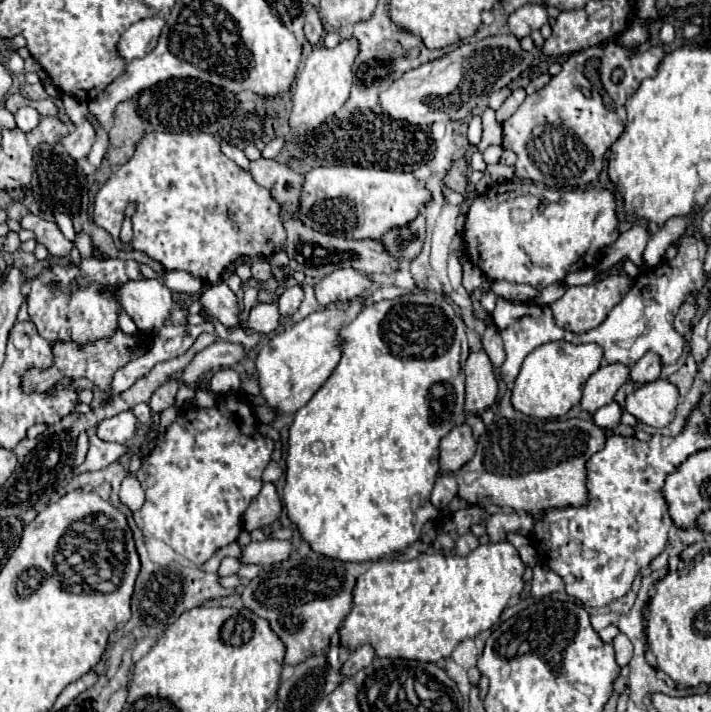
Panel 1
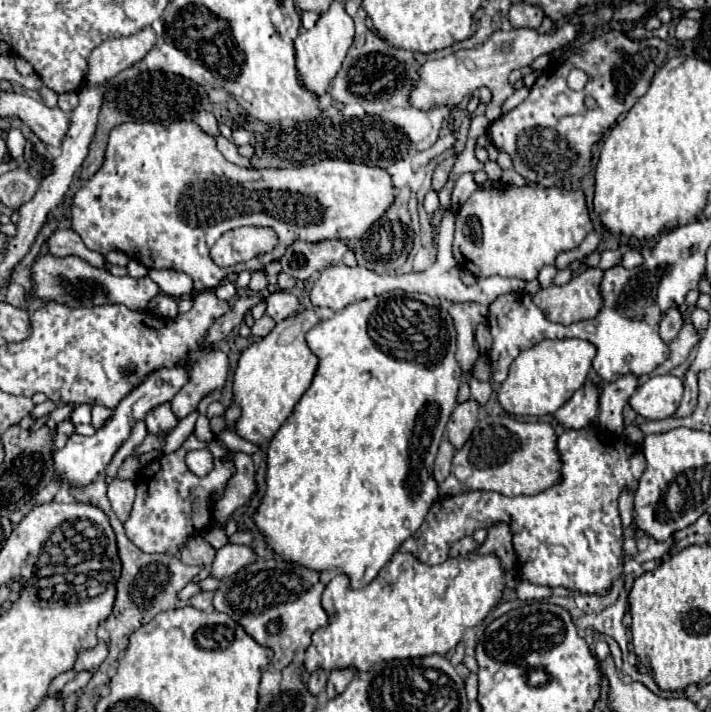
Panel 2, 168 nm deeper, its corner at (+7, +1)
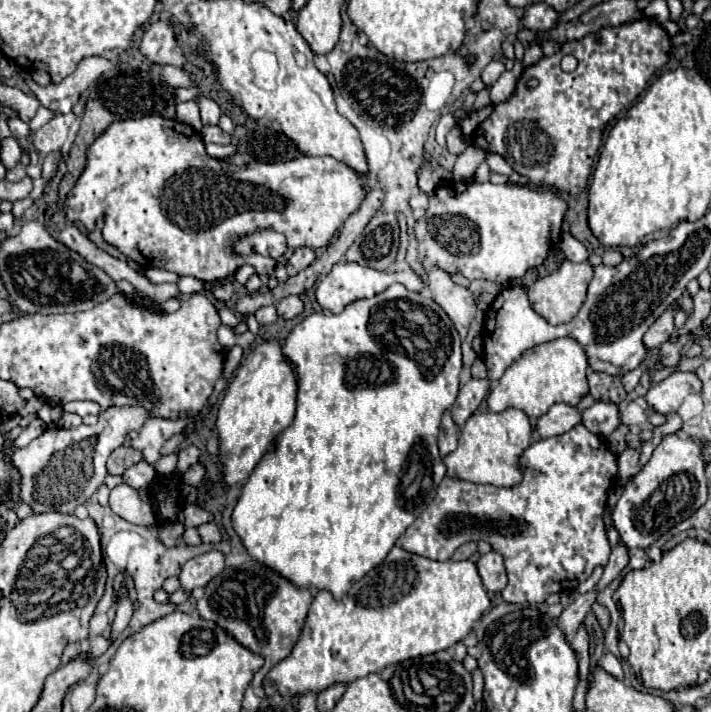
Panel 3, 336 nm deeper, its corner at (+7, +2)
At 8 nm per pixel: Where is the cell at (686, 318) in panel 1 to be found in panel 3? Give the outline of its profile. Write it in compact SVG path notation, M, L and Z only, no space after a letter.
M665 310L653 324L651 328L645 332L643 336L643 344L647 350L651 348L659 348L671 334L673 334L675 326L673 326L673 312Z

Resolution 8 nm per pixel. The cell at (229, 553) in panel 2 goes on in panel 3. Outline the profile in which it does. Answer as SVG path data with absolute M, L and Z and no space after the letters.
M211 550L211 552L205 552L201 556L187 560L187 564L183 564L179 572L181 590L189 594L195 588L203 588L223 568L225 568L225 556L219 550Z

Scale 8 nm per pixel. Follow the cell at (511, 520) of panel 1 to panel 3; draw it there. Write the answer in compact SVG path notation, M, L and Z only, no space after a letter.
M489 552L483 554L477 560L477 570L479 576L483 580L483 586L491 592L499 592L505 588L507 584L507 574L505 574L505 566L503 566L503 556L497 552Z

